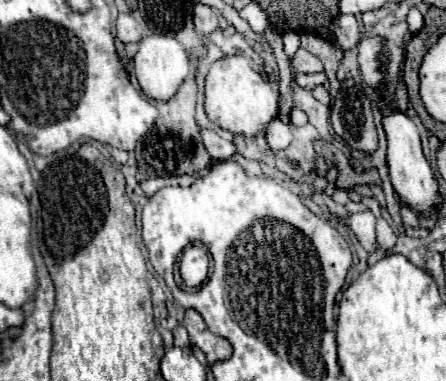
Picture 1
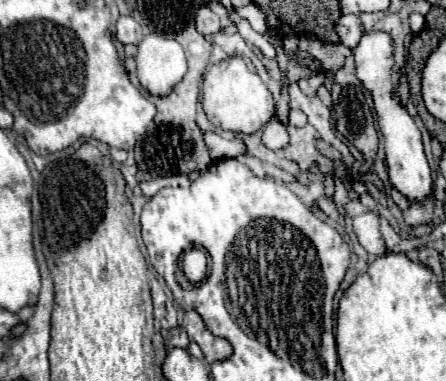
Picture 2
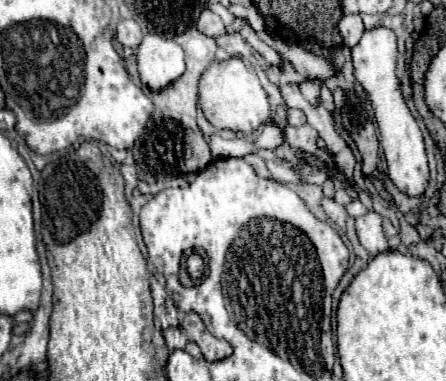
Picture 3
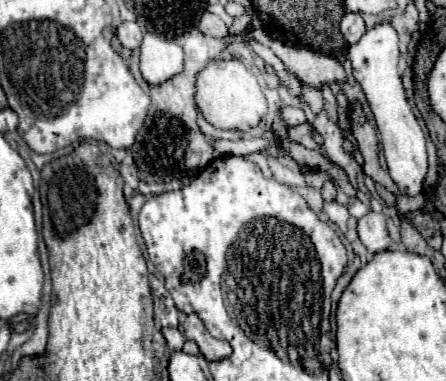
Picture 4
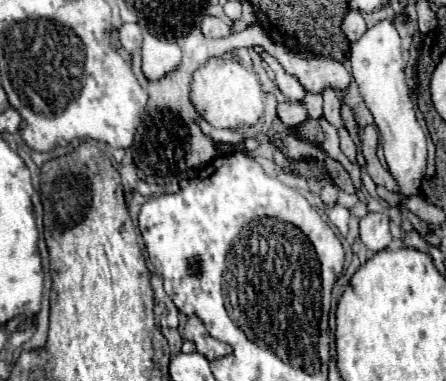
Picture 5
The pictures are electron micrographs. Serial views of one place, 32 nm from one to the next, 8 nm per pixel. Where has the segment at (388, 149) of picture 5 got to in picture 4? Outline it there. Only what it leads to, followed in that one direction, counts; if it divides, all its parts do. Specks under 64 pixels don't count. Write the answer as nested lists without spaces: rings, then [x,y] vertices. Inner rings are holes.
[[[382,22],[368,30],[356,44],[348,48],[348,58],[354,68],[354,78],[360,84],[370,110],[374,114],[376,126],[380,130],[380,144],[386,156],[388,172],[392,180],[398,184],[402,194],[416,196],[424,188],[424,178],[426,178],[426,138],[424,132],[412,112],[412,106],[408,104],[406,90],[402,84],[402,76],[398,72],[400,64],[400,40],[396,30],[388,24]]]

